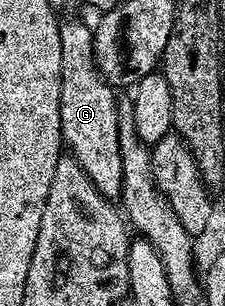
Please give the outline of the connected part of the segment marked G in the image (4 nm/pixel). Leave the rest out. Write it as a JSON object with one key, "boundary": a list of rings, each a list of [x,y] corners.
{"boundary":[[[64,19],[59,25],[61,34],[61,130],[64,145],[70,155],[83,167],[93,186],[108,198],[115,198],[123,191],[123,163],[119,145],[119,110],[117,107],[116,89],[104,80],[99,73],[95,57],[95,33],[92,25],[82,24],[79,20]]]}

